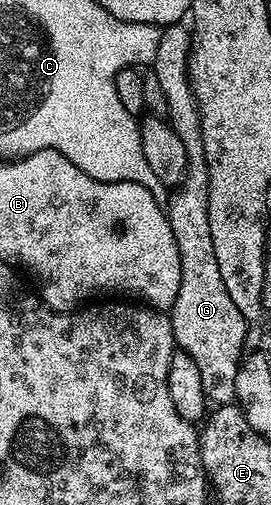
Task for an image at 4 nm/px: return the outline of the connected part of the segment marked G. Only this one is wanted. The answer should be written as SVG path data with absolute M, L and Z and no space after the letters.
M180 22L166 25L161 30L158 51L151 62L151 71L163 86L167 98L167 120L179 135L187 151L187 171L172 190L167 201L167 216L171 223L171 235L179 247L179 295L171 310L173 339L180 352L191 355L199 367L206 402L232 405L237 400L235 375L239 371L241 350L245 348L245 316L235 307L235 299L219 275L219 259L215 259L215 243L211 243L209 222L209 168L203 151L201 112L189 86L187 66L192 45L190 30Z

